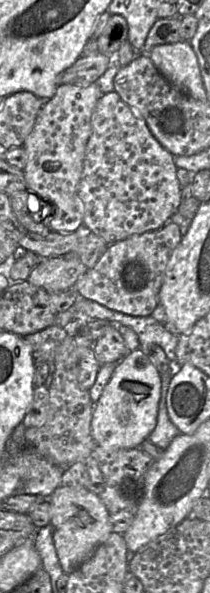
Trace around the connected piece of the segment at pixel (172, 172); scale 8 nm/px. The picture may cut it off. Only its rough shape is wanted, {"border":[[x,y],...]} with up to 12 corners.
{"border":[[116,91],[91,118],[78,196],[110,245],[182,198],[174,156]]}

